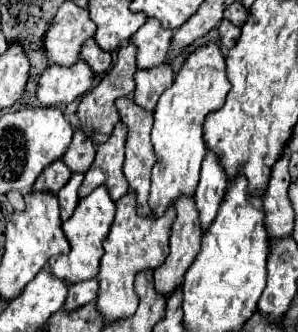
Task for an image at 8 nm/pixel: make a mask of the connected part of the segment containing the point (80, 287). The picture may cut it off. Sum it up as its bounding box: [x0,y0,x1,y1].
[64,278,98,312]

